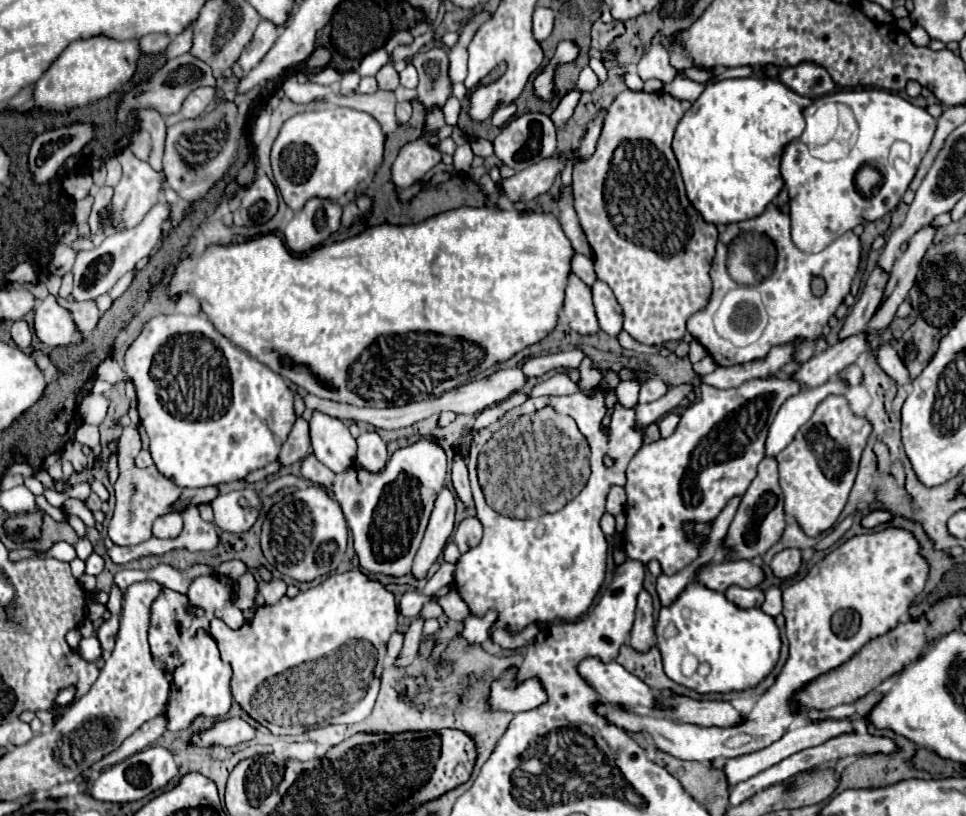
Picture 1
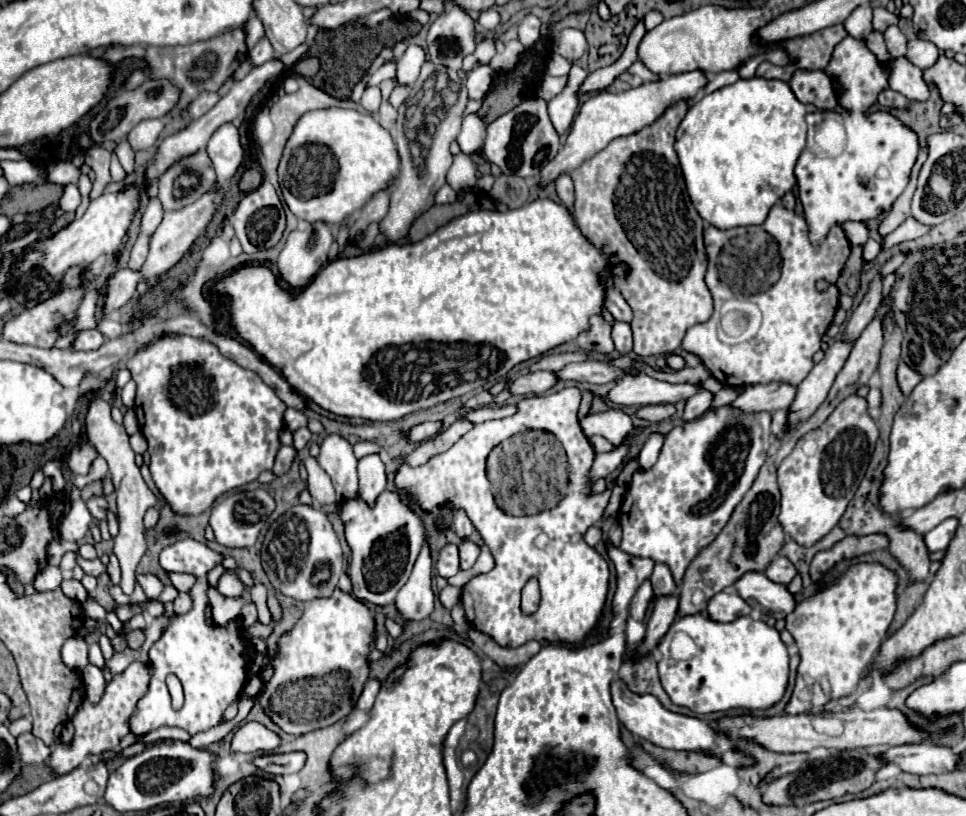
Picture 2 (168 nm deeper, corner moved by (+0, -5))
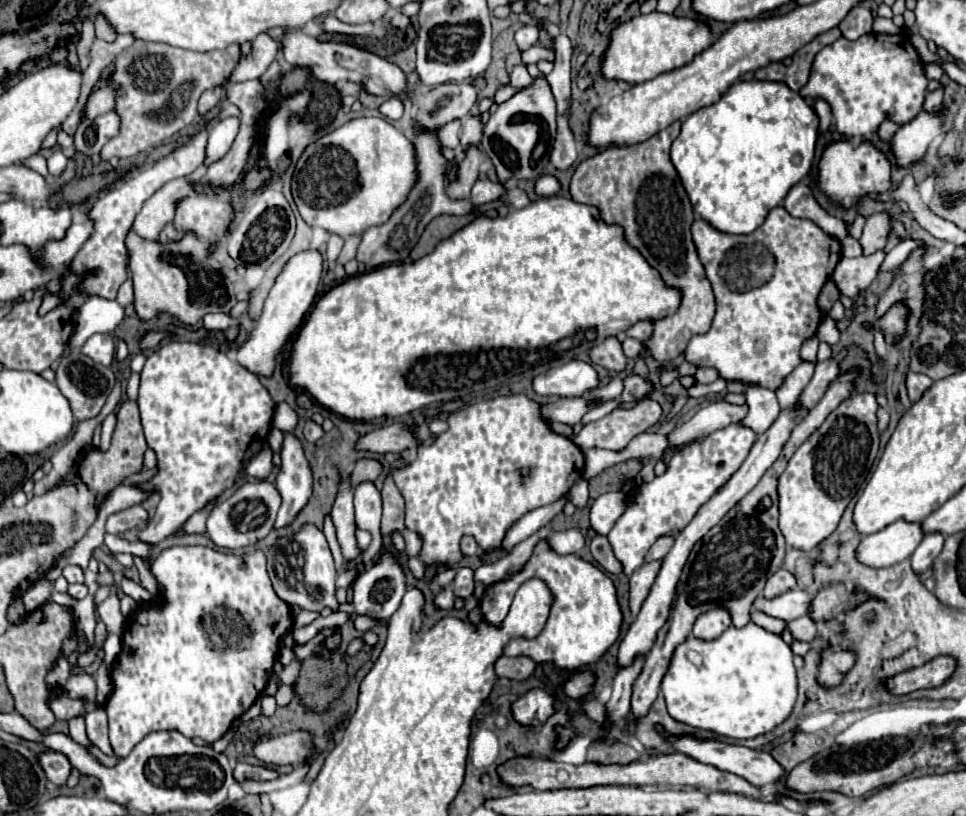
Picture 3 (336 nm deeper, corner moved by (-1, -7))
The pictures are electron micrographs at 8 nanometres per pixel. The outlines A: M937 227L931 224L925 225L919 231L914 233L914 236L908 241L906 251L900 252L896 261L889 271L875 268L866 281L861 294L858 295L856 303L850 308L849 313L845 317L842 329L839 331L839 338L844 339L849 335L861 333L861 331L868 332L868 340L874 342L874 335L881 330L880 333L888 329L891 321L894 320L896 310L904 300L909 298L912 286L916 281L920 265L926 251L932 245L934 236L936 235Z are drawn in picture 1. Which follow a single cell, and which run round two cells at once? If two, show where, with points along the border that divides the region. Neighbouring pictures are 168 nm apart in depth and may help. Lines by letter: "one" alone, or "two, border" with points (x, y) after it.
A: two, border (889, 272), (887, 282), (884, 285), (883, 296), (877, 309), (868, 320), (865, 330)

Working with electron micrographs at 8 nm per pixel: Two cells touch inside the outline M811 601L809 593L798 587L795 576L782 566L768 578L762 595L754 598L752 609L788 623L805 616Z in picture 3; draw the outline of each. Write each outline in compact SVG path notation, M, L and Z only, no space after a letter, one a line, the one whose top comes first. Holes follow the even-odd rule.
M782 566L782 568L779 568L775 574L772 574L768 578L762 596L765 596L765 598L774 598L778 594L783 594L783 592L794 588L798 588L795 576Z
M798 587L783 592L783 594L778 594L774 598L757 595L757 598L754 598L752 609L759 610L771 618L788 623L805 616L808 609L811 608L811 601L809 593Z

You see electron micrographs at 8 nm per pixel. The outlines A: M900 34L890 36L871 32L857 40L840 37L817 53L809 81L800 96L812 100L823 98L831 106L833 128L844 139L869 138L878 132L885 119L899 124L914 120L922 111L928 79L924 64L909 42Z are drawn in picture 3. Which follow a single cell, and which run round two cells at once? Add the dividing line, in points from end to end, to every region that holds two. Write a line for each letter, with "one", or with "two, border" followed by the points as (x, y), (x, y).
A: one

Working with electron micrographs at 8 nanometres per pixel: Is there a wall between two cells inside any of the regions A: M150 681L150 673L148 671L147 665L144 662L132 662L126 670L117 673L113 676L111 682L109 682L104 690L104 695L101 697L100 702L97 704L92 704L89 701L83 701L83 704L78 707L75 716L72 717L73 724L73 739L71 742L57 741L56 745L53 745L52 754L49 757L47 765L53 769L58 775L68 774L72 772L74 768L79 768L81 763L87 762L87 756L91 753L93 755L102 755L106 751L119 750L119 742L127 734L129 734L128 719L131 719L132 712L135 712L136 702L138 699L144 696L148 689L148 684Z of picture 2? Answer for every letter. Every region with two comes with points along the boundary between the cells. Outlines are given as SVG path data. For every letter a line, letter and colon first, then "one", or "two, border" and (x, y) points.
A: one

